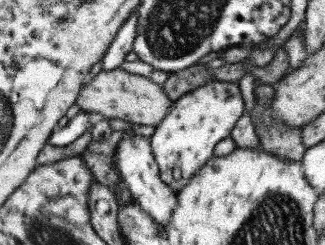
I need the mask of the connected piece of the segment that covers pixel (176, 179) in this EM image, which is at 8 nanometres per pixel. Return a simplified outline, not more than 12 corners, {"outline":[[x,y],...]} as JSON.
{"outline":[[210,79],[178,97],[148,137],[176,195],[229,138],[243,100]]}

